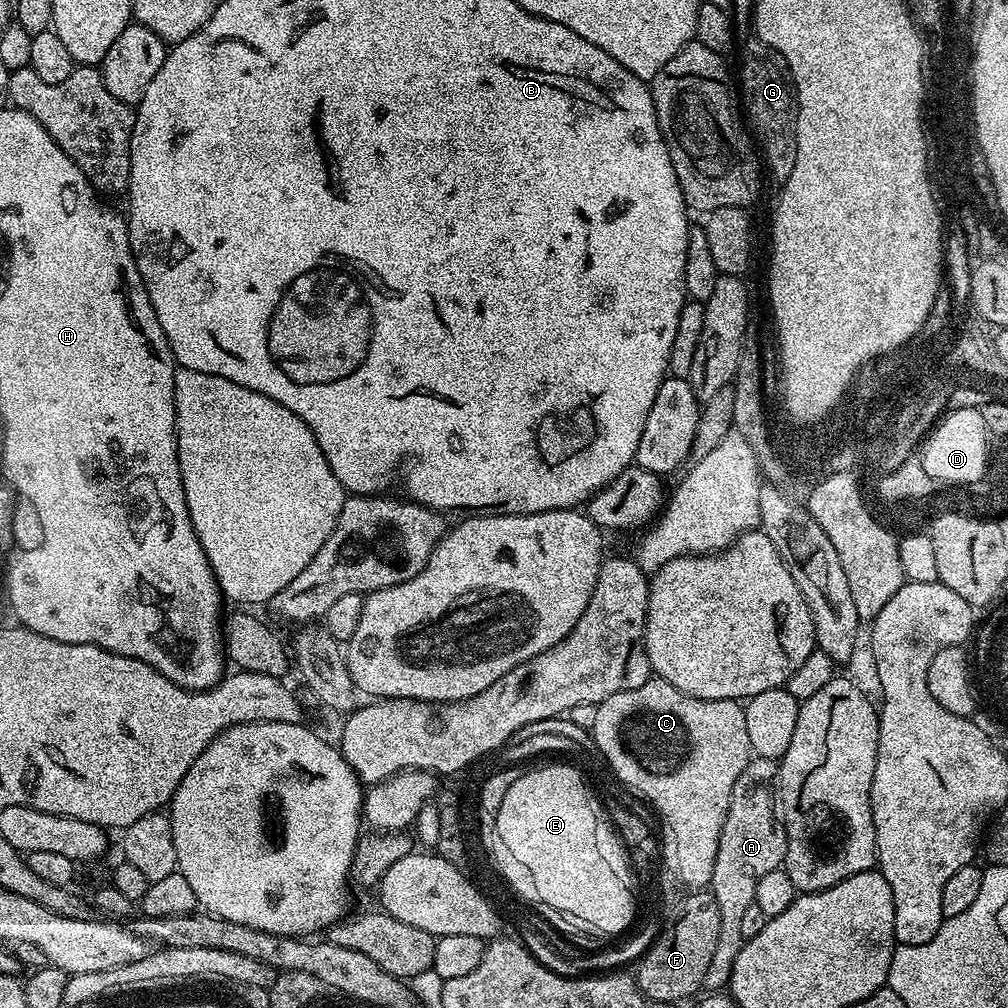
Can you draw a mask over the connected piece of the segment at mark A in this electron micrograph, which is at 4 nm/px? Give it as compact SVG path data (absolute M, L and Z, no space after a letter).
M756 756L749 759L746 770L742 770L742 774L738 774L738 782L734 782L726 822L722 826L722 834L718 838L718 858L714 858L714 874L710 885L714 902L718 902L718 910L722 914L722 923L718 929L718 946L714 946L714 958L710 958L710 970L706 970L706 978L703 983L705 989L720 990L727 985L734 970L734 958L738 958L745 942L742 934L742 917L746 909L756 902L756 880L770 874L770 870L779 868L784 863L786 838L783 827L778 823L778 800L773 789L772 792L768 789L771 784L773 787L777 780L777 761Z

